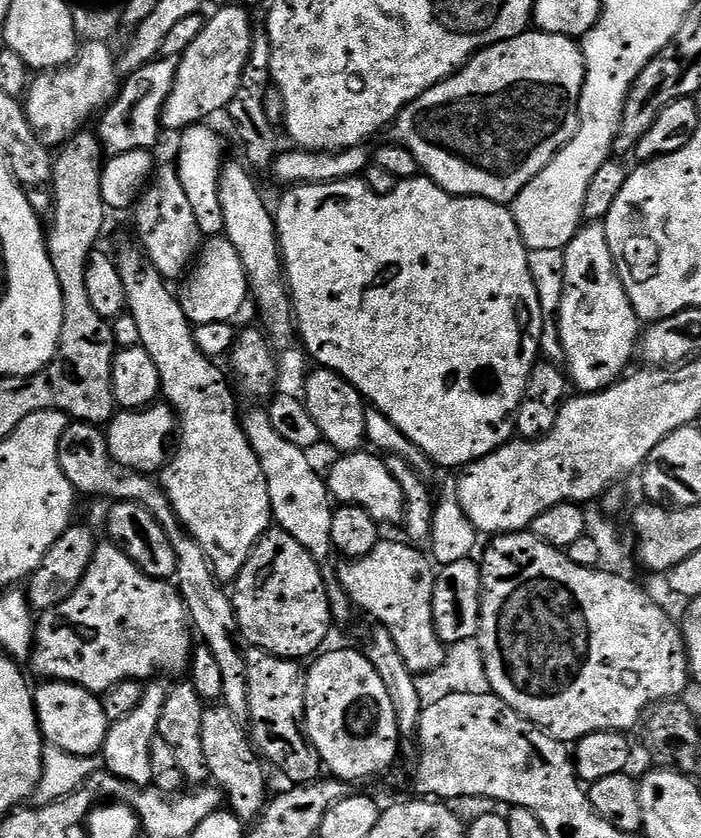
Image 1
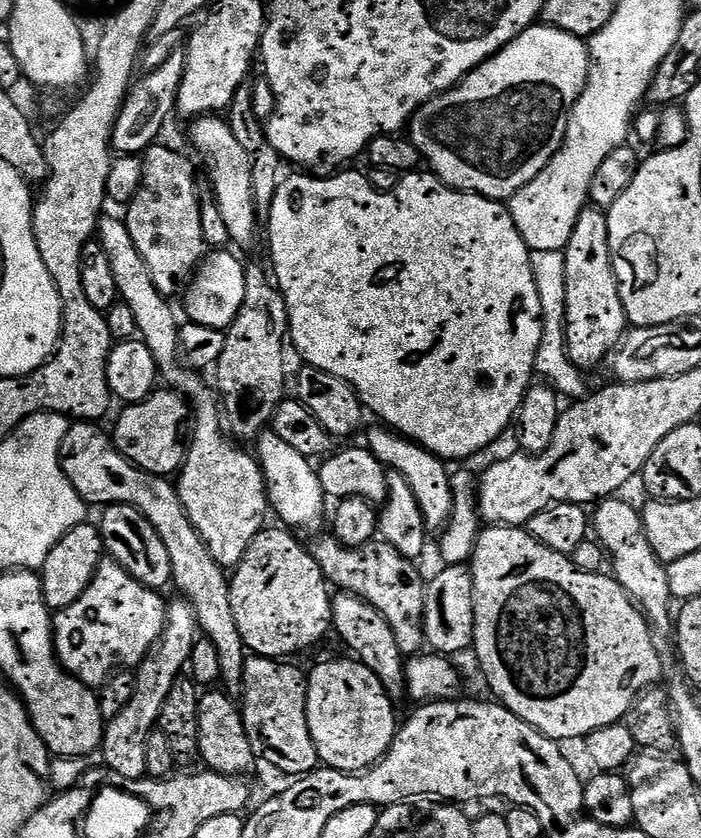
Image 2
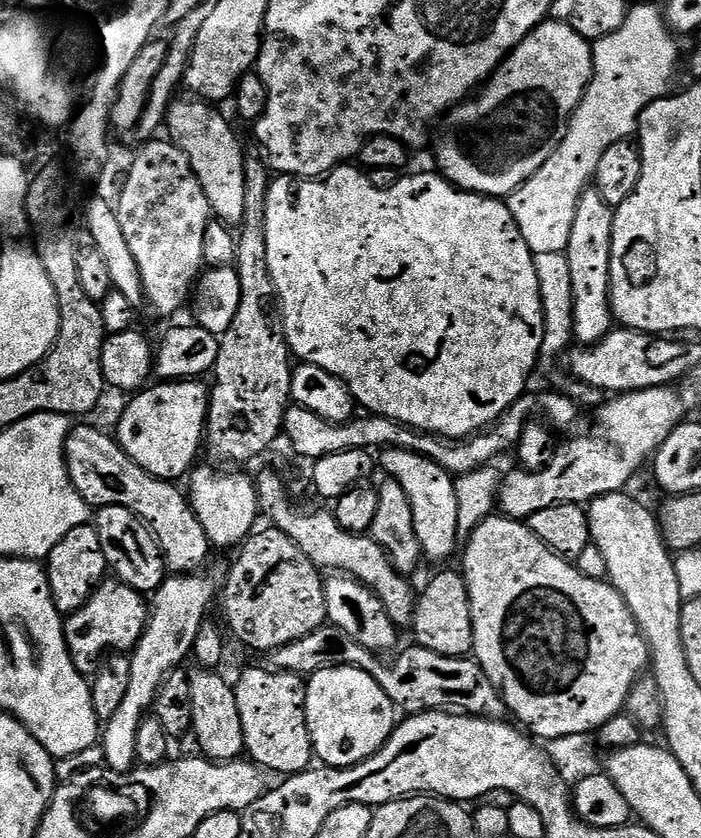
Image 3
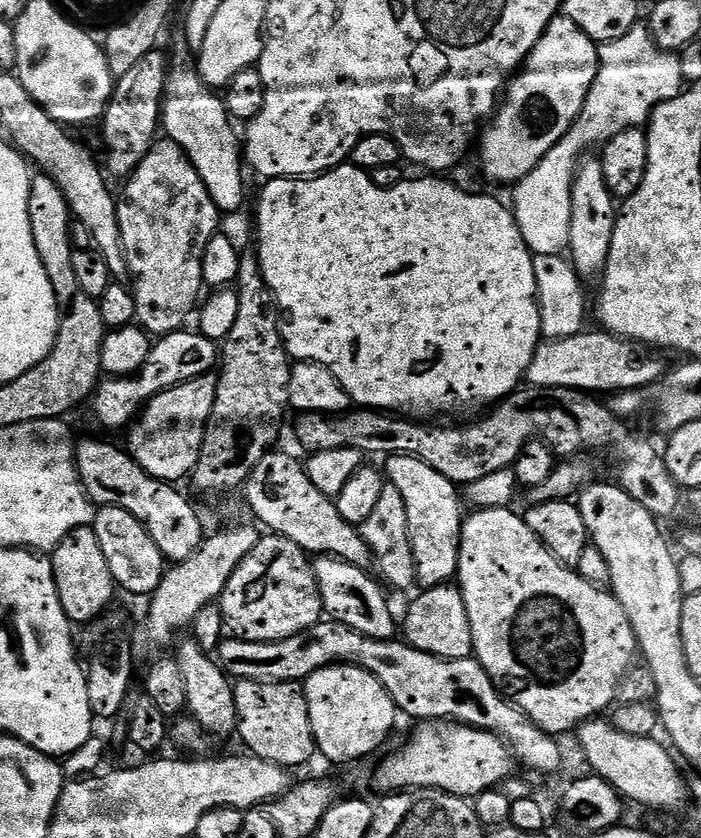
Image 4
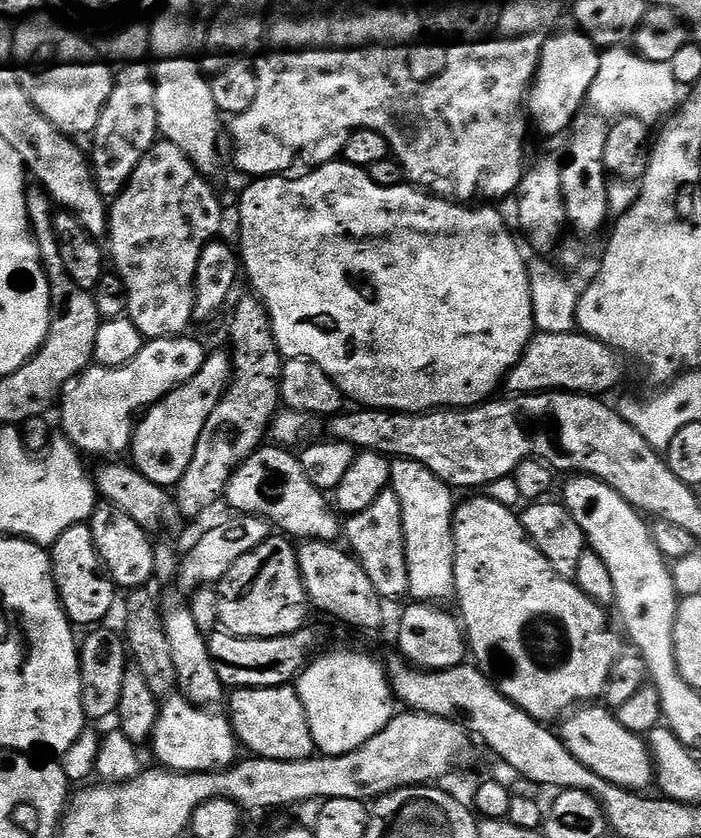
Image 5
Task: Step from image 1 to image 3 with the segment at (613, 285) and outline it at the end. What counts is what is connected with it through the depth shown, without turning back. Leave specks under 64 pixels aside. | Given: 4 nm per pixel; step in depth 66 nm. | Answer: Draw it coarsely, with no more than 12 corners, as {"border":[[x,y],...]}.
{"border":[[589,186],[567,257],[577,343],[613,329],[614,209]]}

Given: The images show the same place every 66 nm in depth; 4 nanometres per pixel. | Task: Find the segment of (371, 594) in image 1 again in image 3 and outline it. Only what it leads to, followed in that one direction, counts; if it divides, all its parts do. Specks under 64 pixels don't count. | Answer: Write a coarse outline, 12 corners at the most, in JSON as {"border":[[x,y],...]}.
{"border":[[276,472],[254,481],[259,511],[314,567],[378,594],[398,628],[417,593],[371,535],[303,508]]}

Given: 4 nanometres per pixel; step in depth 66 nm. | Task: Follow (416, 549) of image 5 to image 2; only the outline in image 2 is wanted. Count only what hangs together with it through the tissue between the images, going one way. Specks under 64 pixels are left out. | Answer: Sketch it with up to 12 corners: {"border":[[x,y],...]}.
{"border":[[372,427],[368,450],[406,478],[429,531],[441,531],[454,504],[439,456]]}

